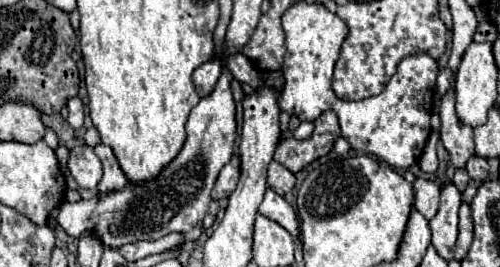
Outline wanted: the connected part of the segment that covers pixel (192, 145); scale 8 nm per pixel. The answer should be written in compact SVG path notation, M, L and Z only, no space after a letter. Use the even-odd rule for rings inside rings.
M225 70L211 92L211 96L201 98L201 102L191 110L187 120L187 140L173 162L169 162L159 176L145 182L129 182L125 188L115 192L97 192L89 200L79 200L75 204L65 202L59 212L59 226L71 238L81 238L83 232L93 232L93 236L113 250L125 244L141 240L159 240L171 232L189 232L203 222L209 206L209 194L213 190L219 170L233 156L233 142L237 138L235 124L235 102L231 96L231 74Z

